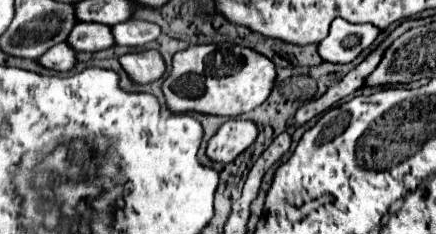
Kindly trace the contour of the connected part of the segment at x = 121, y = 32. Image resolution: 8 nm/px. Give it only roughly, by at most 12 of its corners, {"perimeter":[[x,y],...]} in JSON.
{"perimeter":[[128,19],[112,27],[116,45],[140,47],[158,39],[160,27]]}

